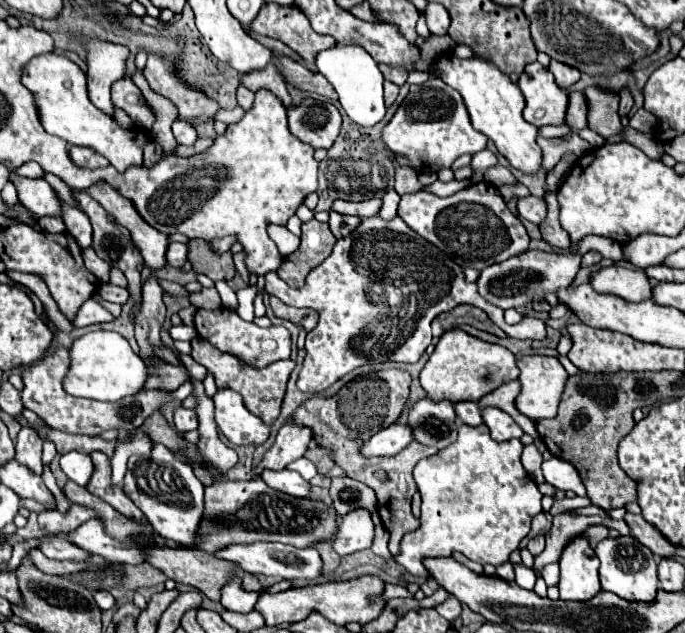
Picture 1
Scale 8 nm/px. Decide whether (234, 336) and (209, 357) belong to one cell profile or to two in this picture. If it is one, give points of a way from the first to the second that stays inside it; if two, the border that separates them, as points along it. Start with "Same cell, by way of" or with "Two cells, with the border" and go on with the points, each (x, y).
Two cells, with the border (198, 336), (211, 343), (219, 351), (236, 355), (236, 358), (241, 358), (244, 362), (250, 363), (255, 367), (263, 368), (277, 361), (290, 359)

